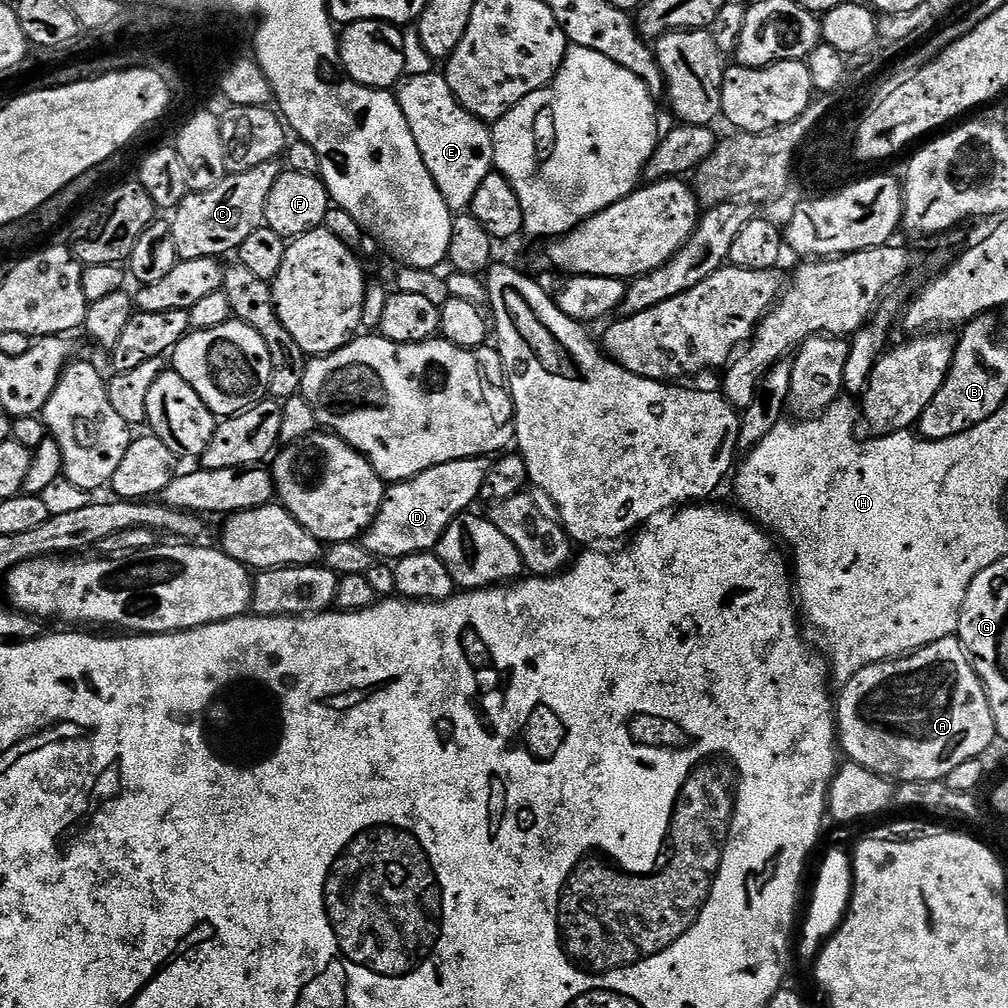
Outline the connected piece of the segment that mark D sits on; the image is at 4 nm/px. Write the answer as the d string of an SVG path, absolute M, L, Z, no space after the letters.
M477 458L474 460L455 460L434 466L422 474L418 474L412 480L402 480L393 483L385 491L384 501L374 518L374 522L365 530L362 543L365 550L374 558L384 562L395 562L401 556L414 552L431 552L437 542L442 538L446 526L454 518L464 515L473 507L472 503L479 498L480 492L485 491L490 464L487 459Z

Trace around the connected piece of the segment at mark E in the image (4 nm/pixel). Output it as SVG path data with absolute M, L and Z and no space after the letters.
M420 72L411 76L401 80L395 89L396 101L402 114L406 114L410 134L414 134L414 142L418 142L418 154L422 154L422 162L426 162L434 186L438 186L446 206L453 213L463 213L471 209L474 194L478 194L478 186L482 186L482 178L494 171L491 127L456 101L447 75Z

